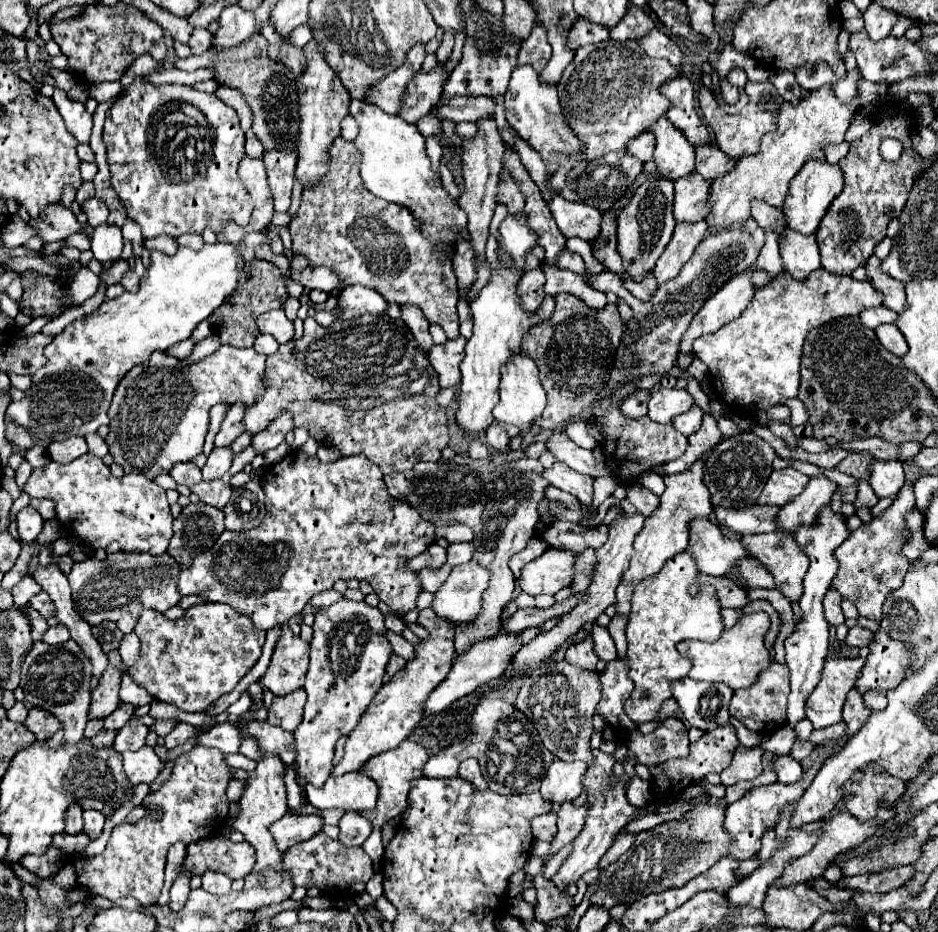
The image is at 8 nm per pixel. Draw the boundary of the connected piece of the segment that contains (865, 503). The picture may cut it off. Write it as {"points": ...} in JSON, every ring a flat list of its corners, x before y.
{"points":[[857,480,859,482,859,490,857,490,857,500,853,502,853,506,859,510,859,508,867,508,867,510,871,510,877,502,879,502,879,498,873,494,873,490,871,490,871,486,865,482,865,480]]}

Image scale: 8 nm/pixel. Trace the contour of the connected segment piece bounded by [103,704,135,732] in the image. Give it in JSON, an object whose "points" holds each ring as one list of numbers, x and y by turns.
{"points":[[125,704,121,710,115,710,111,716,105,718,103,730,115,730,115,732,119,732,121,726,125,726,129,722,129,718,133,716,133,710,135,710,135,706,129,706,129,704]]}

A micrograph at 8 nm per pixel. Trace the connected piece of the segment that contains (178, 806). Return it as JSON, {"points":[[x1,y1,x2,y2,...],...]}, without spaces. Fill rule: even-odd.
{"points":[[195,746,189,752,181,754,175,760,175,768,171,772,171,778,167,784,161,786,159,792,155,794,147,794,147,798,143,800,145,806,149,808,161,808,165,814,161,820,141,820,137,824,121,824,113,830,111,840,105,848,103,854,93,856,93,858,75,858,69,860,55,876,49,876,45,880,41,880,39,884,39,892,41,898,45,902,45,906,49,908,49,912,63,912,65,908,77,904,77,902,85,902,89,896,105,896,109,900,119,900,123,896,133,896,137,902,141,902,143,906,147,904,155,904,161,888,163,888,163,870,165,870,165,858,167,858,167,850,171,844,183,840,185,844,197,842,205,836,213,836,225,822,227,818,227,810,229,810,229,800,227,800,227,784,233,778,231,768,225,762,225,754,219,750,211,750,205,746]]}

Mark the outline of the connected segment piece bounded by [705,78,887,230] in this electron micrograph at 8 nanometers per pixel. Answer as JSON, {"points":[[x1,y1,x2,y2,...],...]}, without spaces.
{"points":[[859,80,859,96,857,100,851,100,849,104,839,102,833,86,825,84,817,90,805,92,801,102,797,106,783,104,781,114,779,114,779,128,775,132,769,132,763,136,761,150,751,156,743,156,733,172,717,178,711,186,711,212,705,218,707,224,713,230,731,226,733,222,747,220,751,218,749,204,753,198,765,200,771,206,781,208,783,200,787,196,787,186,793,180,793,176,801,170,801,166,809,158,823,158,823,148,827,144,839,144,845,140,845,132,851,126,853,118,861,108,865,110,875,110,885,102,887,96,887,84,873,84,867,80]]}

